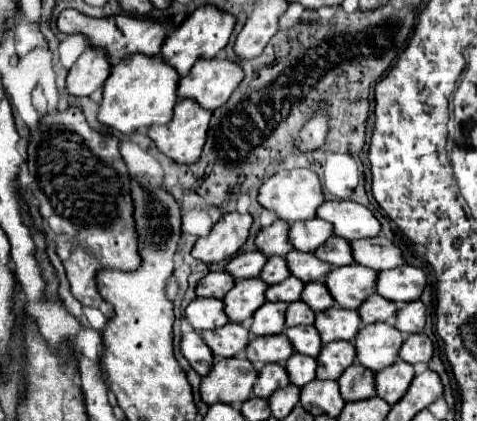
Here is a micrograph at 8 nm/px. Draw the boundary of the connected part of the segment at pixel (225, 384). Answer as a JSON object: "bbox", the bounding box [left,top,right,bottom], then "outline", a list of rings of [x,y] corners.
{"bbox":[199,358,257,404],"outline":[[[223,358],[217,360],[211,372],[201,380],[199,394],[205,404],[243,404],[253,390],[257,380],[255,366],[245,358]]]}

